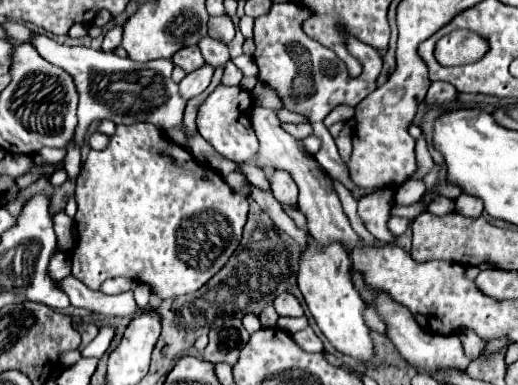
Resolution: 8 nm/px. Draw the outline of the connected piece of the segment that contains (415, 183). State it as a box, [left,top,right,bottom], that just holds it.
[395,180,426,205]

